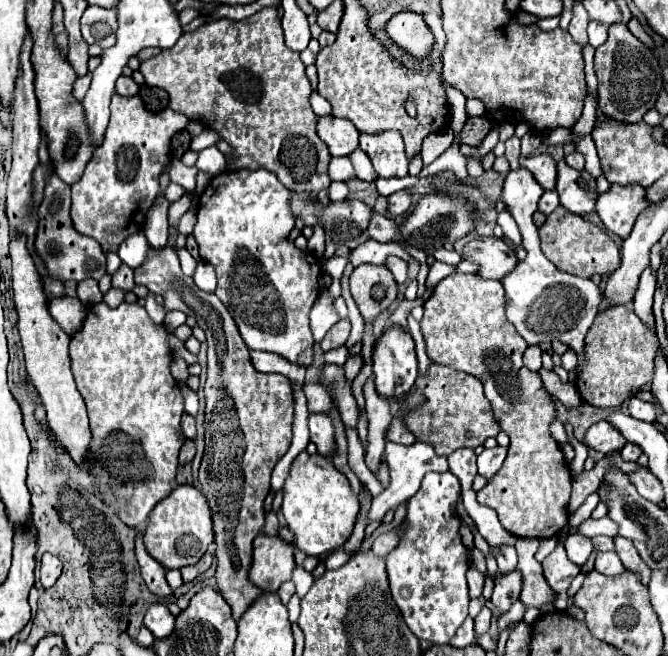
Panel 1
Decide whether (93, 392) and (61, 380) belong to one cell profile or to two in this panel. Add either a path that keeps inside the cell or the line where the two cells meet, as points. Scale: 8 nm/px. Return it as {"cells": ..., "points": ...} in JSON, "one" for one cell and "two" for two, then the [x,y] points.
{"cells":"two","points":[[71,337],[71,344],[69,345],[71,369],[75,376],[77,389],[83,396],[87,408],[91,430],[91,445],[89,445],[85,462]]}

